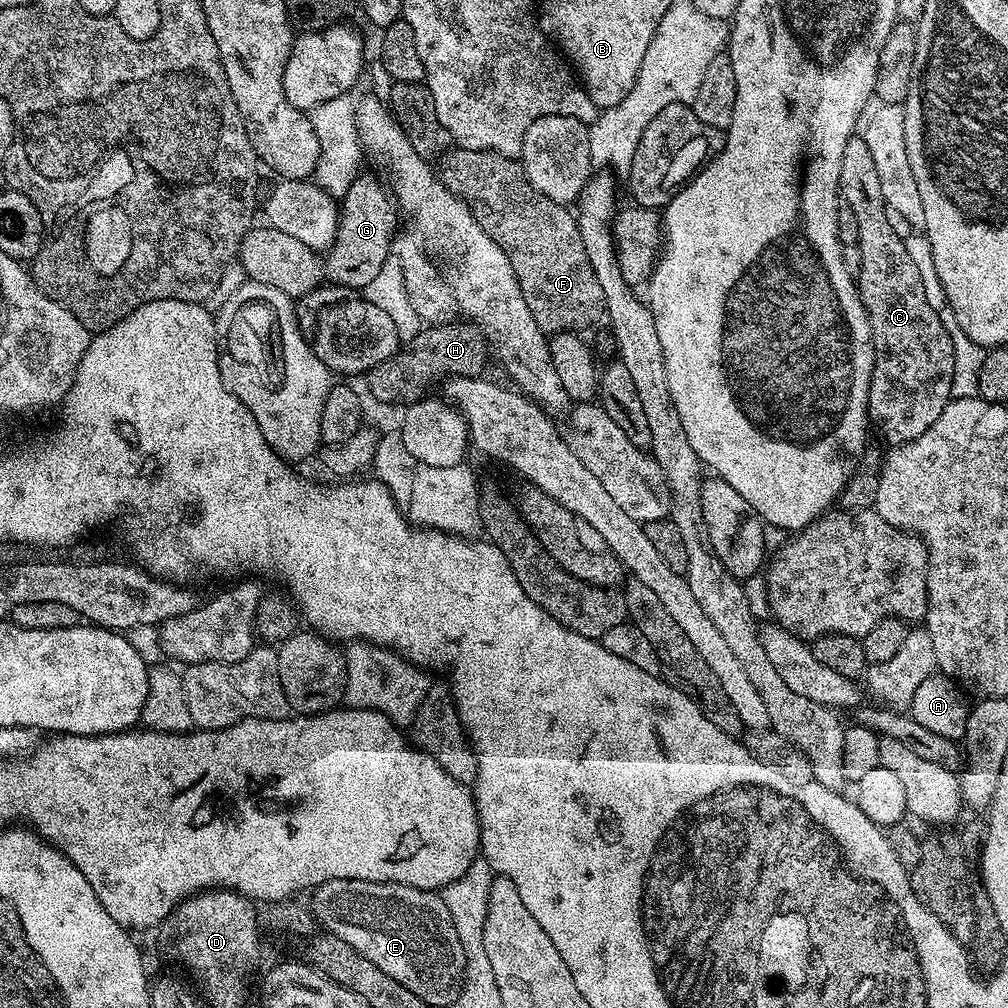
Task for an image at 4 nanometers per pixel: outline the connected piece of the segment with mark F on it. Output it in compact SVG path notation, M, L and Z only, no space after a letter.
M456 146L445 152L439 161L438 175L458 199L466 201L478 226L482 226L482 230L486 230L486 234L490 234L490 238L498 242L502 254L510 258L510 266L514 266L518 286L522 286L522 298L526 298L526 306L530 306L534 322L538 322L544 333L579 333L584 330L580 328L590 327L599 316L601 319L604 312L602 286L598 286L598 278L594 278L594 266L590 266L590 258L586 258L582 234L578 234L577 217L573 213L571 216L565 205L556 204L538 190L534 190L519 159L497 152Z

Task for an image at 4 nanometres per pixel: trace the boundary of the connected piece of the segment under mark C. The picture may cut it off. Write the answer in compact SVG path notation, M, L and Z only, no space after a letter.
M854 134L846 142L846 150L842 150L842 170L840 171L840 190L839 199L846 202L846 206L850 206L850 210L854 214L854 219L858 221L858 242L862 254L862 274L858 277L858 287L860 289L860 301L868 315L870 322L870 330L872 331L872 349L876 355L876 364L872 368L872 377L870 378L870 390L868 391L868 423L876 432L885 440L883 443L888 446L905 444L906 442L914 442L914 438L922 438L922 434L926 434L926 430L930 430L930 426L934 426L934 422L938 419L938 414L942 414L942 410L948 405L949 400L953 399L951 394L951 382L954 375L954 342L951 341L951 334L947 332L946 327L940 321L937 309L932 309L932 304L928 301L928 292L924 289L924 280L920 277L917 261L910 258L910 254L906 254L906 246L904 245L904 236L896 233L892 229L889 213L886 211L886 205L882 198L882 185L878 179L878 169L874 167L874 157L870 154L870 149L866 147L863 135Z

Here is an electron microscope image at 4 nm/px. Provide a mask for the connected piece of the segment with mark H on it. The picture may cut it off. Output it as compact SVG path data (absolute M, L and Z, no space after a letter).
M449 322L439 326L421 327L421 332L413 338L412 341L405 343L395 356L390 357L386 362L382 362L377 368L373 368L367 373L368 388L381 400L384 404L400 404L407 405L409 402L418 401L425 395L424 392L428 388L431 380L443 382L450 376L479 376L483 377L484 363L487 362L488 356L490 360L490 345L484 338L484 333L471 322L463 322L464 324L456 324L457 322Z

